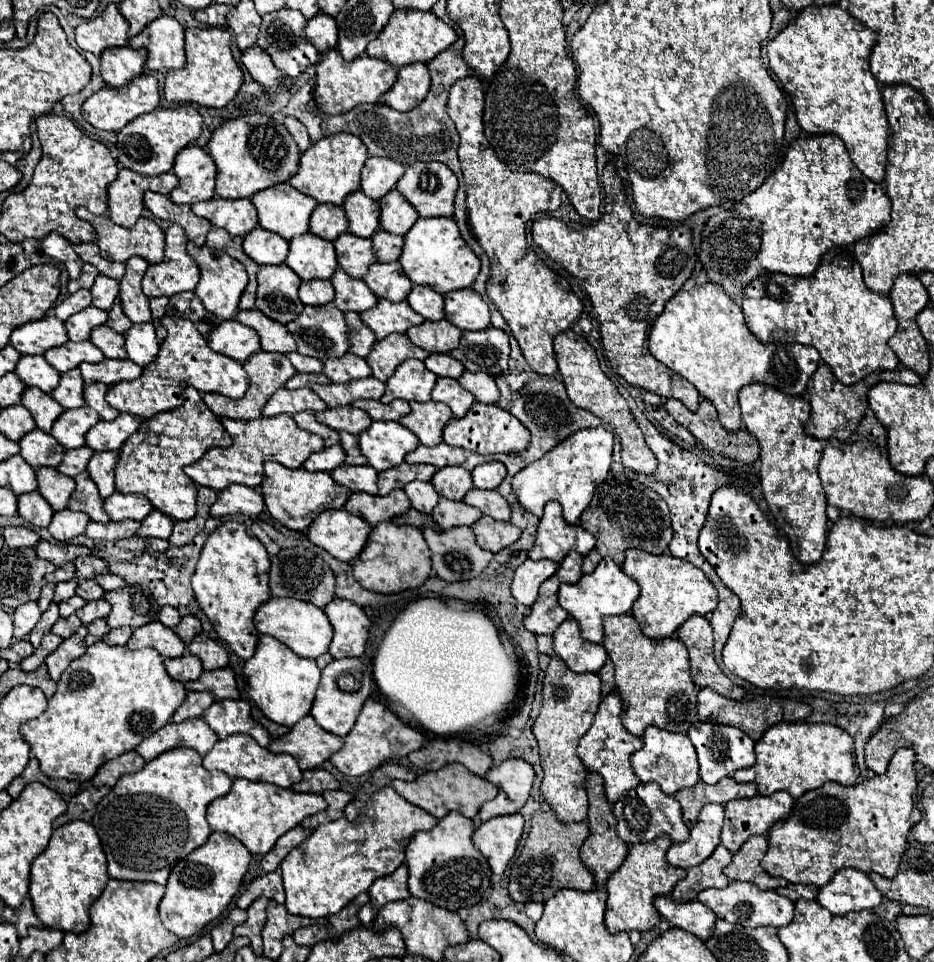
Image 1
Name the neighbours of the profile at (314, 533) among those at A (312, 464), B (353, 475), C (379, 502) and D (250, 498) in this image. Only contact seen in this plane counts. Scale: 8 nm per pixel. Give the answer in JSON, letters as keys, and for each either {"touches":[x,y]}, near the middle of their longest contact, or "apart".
{"A":"apart","B":"apart","C":{"touches":[358,516]},"D":"apart"}

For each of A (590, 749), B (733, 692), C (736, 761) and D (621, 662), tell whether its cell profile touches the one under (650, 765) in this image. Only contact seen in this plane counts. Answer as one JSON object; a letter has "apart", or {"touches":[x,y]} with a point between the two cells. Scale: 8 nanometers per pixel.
{"A":{"touches":[630,760]},"B":"apart","C":{"touches":[695,753]},"D":{"touches":[663,729]}}

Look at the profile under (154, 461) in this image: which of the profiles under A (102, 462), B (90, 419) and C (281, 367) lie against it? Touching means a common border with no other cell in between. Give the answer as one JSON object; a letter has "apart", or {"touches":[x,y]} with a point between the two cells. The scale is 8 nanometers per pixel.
{"A":{"touches":[113,471]},"B":"apart","C":{"touches":[209,408]}}

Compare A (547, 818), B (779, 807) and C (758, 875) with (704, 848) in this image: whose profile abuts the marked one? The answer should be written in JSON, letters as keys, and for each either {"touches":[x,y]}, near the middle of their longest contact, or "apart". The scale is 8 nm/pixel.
{"A":"apart","B":{"touches":[722,825]},"C":"apart"}

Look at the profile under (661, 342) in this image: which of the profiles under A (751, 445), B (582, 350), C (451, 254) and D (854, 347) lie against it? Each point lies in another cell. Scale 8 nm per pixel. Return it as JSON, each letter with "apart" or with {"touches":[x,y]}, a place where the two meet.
{"A":{"touches":[718,417]},"B":"apart","C":"apart","D":{"touches":[775,341]}}

